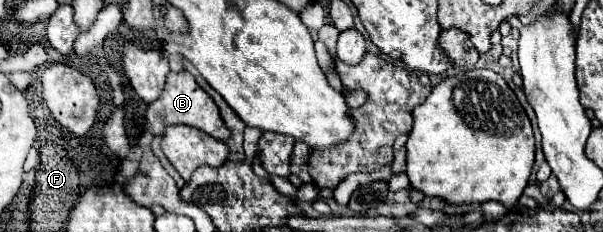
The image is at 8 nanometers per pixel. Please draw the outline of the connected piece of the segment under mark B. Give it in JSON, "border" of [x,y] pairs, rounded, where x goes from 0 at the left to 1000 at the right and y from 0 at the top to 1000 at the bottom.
{"border":[[[284,306],[277,323],[274,349],[274,384],[264,409],[264,427],[257,427],[257,444],[247,444],[244,487],[240,487],[240,556],[250,582],[270,582],[270,565],[284,539],[313,539],[323,547],[330,565],[340,565],[343,582],[363,599],[363,608],[376,608],[380,599],[380,556],[373,547],[363,470],[357,453],[357,435],[327,366],[323,332],[310,306]]]}

